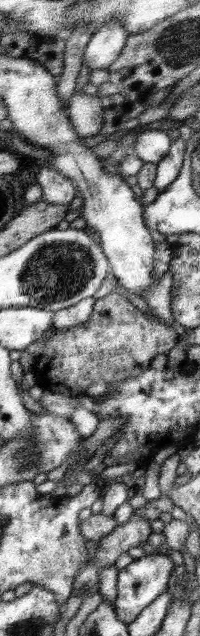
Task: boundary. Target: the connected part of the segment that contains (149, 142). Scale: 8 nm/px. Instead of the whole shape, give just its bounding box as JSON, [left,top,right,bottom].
[133,130,171,163]

